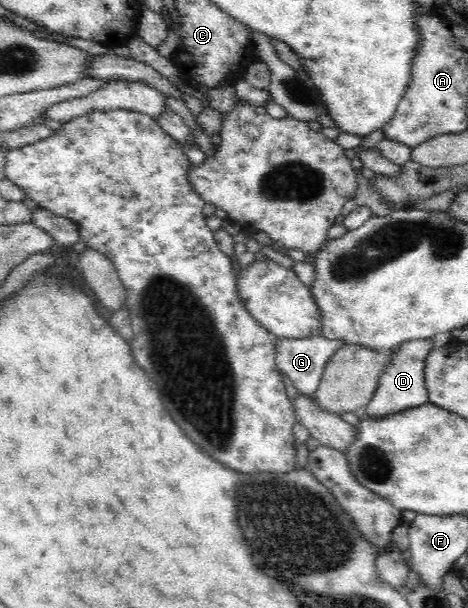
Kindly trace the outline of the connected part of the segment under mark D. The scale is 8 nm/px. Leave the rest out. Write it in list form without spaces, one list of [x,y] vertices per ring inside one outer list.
[[[432,338],[410,340],[404,342],[400,347],[396,347],[393,360],[383,369],[374,395],[368,405],[361,410],[361,414],[371,419],[384,419],[388,415],[402,413],[402,410],[426,405],[429,395],[425,382],[424,365],[426,365],[426,357],[432,353],[433,349],[434,340]]]

